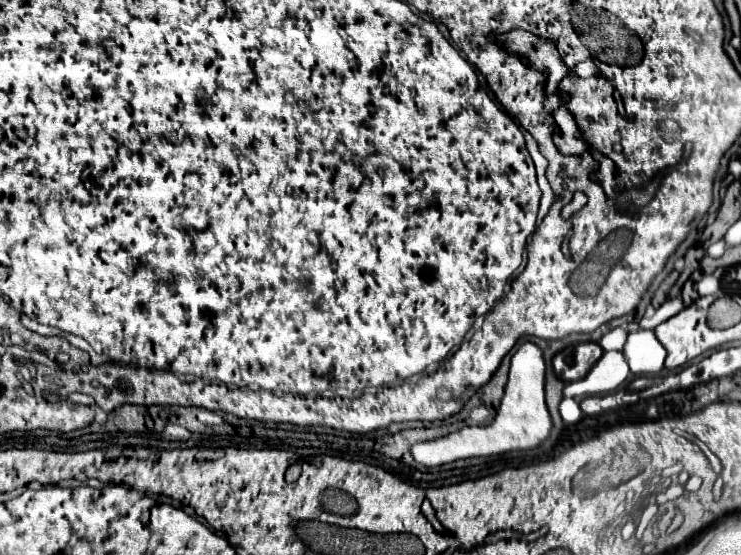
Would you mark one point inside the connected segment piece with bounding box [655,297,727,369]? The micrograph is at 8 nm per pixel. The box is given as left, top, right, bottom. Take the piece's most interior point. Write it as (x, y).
(686, 335)

